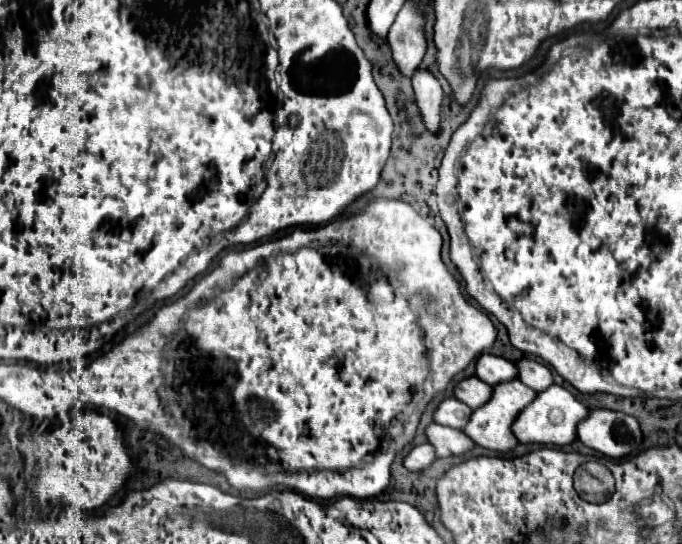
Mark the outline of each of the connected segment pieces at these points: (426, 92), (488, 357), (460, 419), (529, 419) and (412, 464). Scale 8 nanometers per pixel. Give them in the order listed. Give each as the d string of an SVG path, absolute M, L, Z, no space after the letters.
M418 68L412 76L412 84L414 84L416 102L418 102L418 108L422 112L426 128L432 130L432 132L438 130L440 104L442 104L442 98L444 98L440 80L430 70Z
M482 354L476 362L476 376L486 384L496 386L518 378L518 366L494 354Z
M448 398L438 406L434 420L436 420L436 424L464 430L464 424L468 424L470 416L472 416L472 410L464 402L460 402L456 398Z
M552 384L536 396L536 400L522 410L514 422L514 434L522 444L548 444L548 446L566 446L576 440L576 426L580 420L588 418L588 408L578 402L566 388Z
M420 444L420 446L414 446L410 450L410 454L404 458L404 466L408 470L412 470L412 472L422 472L434 460L436 460L436 452L432 450L432 446L430 444Z

